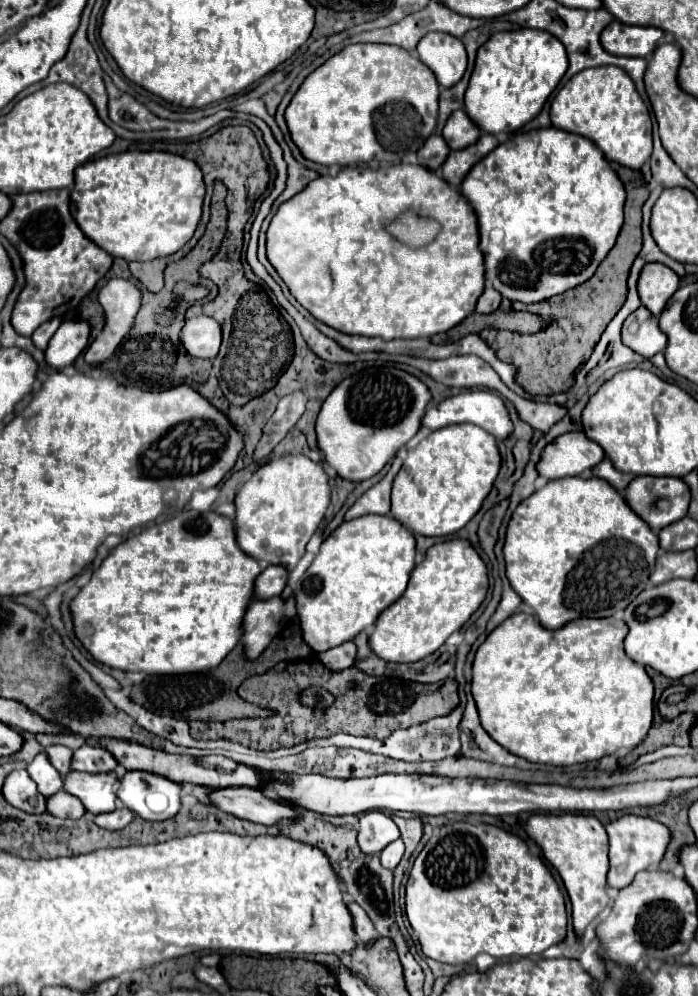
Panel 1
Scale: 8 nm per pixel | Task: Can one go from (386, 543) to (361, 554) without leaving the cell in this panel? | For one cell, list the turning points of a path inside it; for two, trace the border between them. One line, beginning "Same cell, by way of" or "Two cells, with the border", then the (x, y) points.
Same cell, by way of (362, 542)

